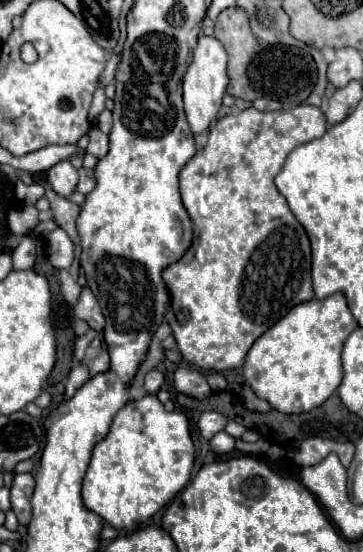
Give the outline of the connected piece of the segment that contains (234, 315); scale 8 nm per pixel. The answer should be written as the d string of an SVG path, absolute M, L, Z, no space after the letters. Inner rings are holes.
M298 105L292 111L288 111L288 115L292 115L292 121L296 121L296 125L288 127L288 129L278 129L276 123L278 123L280 115L282 115L282 111L264 113L264 111L258 111L254 107L248 107L248 109L244 109L244 111L236 113L236 115L226 115L222 119L218 119L216 127L208 135L208 141L206 141L206 147L202 149L202 153L196 153L186 163L186 167L180 171L182 203L188 209L192 221L194 221L194 233L192 244L188 251L186 251L186 255L176 265L166 267L166 271L164 271L164 281L168 283L168 291L170 291L170 297L172 297L172 305L170 305L168 313L166 313L166 321L172 327L172 333L176 337L178 351L182 353L182 357L188 359L188 363L200 365L200 369L204 369L204 371L226 371L226 369L242 367L248 349L252 347L252 343L264 331L268 331L276 321L280 321L294 305L298 305L302 301L310 301L314 297L312 275L310 275L310 263L312 263L312 259L310 259L310 241L308 241L306 231L302 229L302 225L292 215L292 211L290 211L284 195L280 195L280 191L276 189L274 177L280 173L280 169L282 169L282 165L284 165L284 161L286 161L286 157L288 157L288 153L292 149L296 149L298 145L304 145L304 143L308 143L308 141L312 141L316 137L322 137L326 133L326 117L314 105Z

